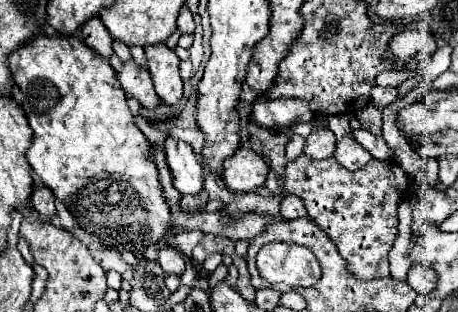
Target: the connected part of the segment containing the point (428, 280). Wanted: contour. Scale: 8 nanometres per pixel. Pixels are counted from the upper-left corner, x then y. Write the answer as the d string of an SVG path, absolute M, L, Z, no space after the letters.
M410 267L406 283L412 285L412 289L418 291L418 295L428 295L434 289L434 271L426 267Z

